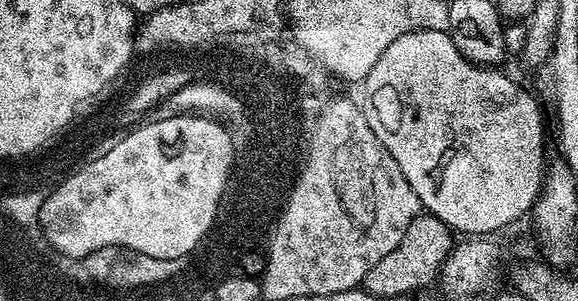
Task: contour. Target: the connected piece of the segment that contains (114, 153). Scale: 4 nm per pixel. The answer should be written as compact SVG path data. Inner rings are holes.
M188 114L165 118L156 123L155 127L142 127L133 129L123 134L106 149L108 160L101 161L101 166L87 168L84 176L77 177L77 182L66 184L62 180L63 188L55 192L54 198L48 200L48 209L45 210L45 222L47 223L47 235L55 240L63 248L65 254L86 254L87 248L99 248L110 246L112 242L126 242L133 248L150 250L152 255L178 255L187 248L191 248L194 240L199 240L199 232L207 229L209 214L215 208L215 200L221 199L223 177L229 174L229 161L232 159L231 151L236 147L232 135L218 119L208 118L203 114Z

